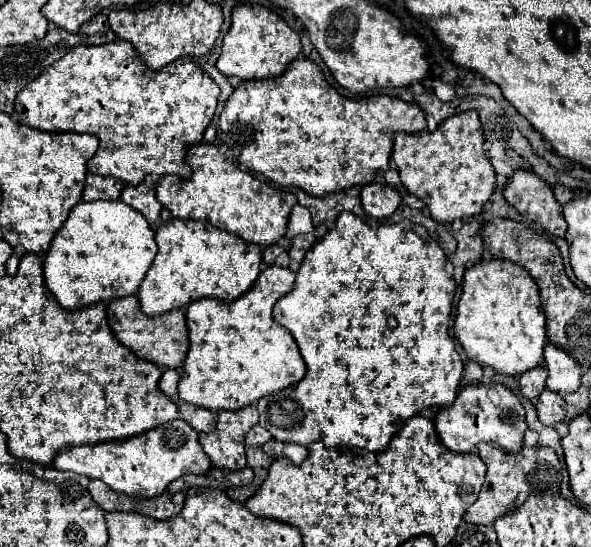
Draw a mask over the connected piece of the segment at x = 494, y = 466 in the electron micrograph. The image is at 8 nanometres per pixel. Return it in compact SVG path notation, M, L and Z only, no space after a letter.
M479 443L477 455L487 465L487 477L475 505L465 513L465 521L469 523L491 525L497 517L515 511L531 495L559 495L563 465L549 447L523 447L519 453L507 453L487 443Z

